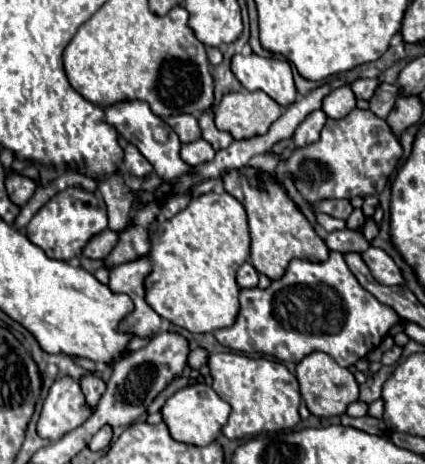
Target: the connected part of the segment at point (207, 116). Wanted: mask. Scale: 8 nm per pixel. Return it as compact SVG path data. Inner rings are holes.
M205 111L201 113L199 117L199 127L201 127L201 137L215 149L227 149L231 143L233 143L233 137L225 131L219 131L213 123L213 113L211 111Z

